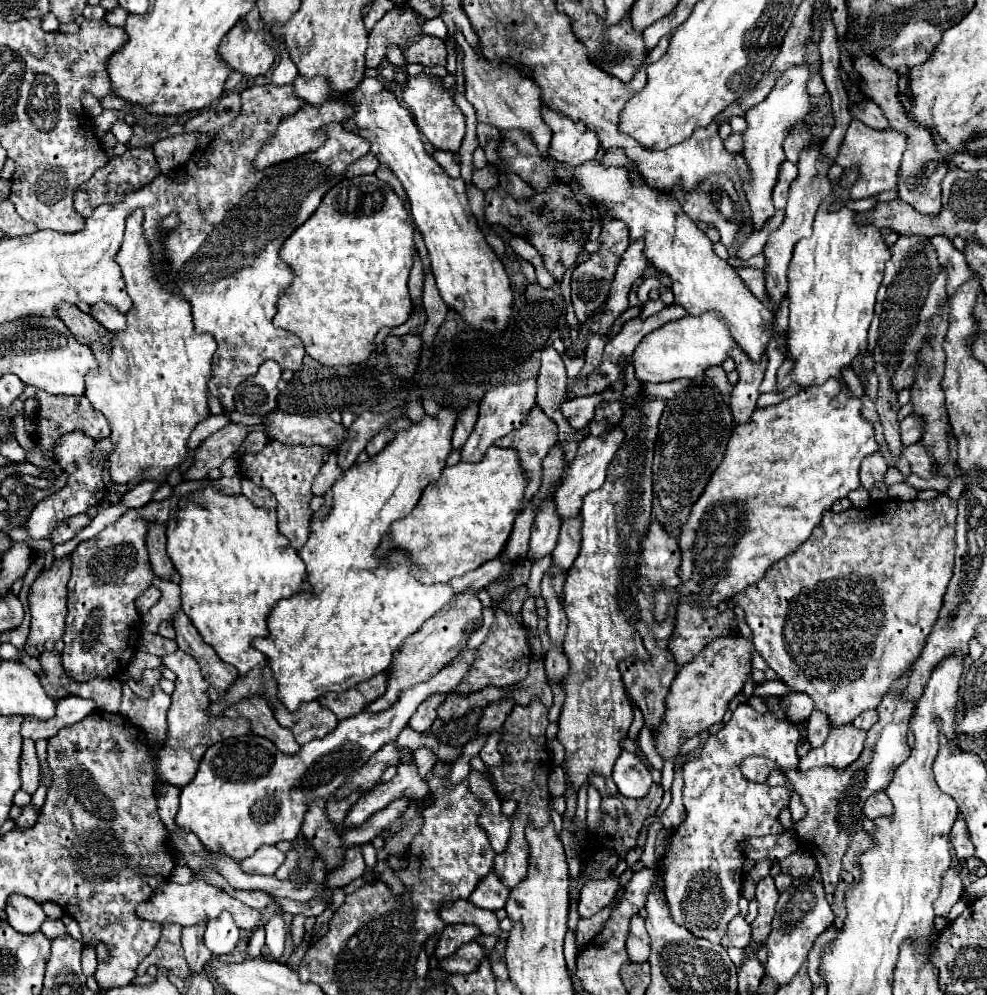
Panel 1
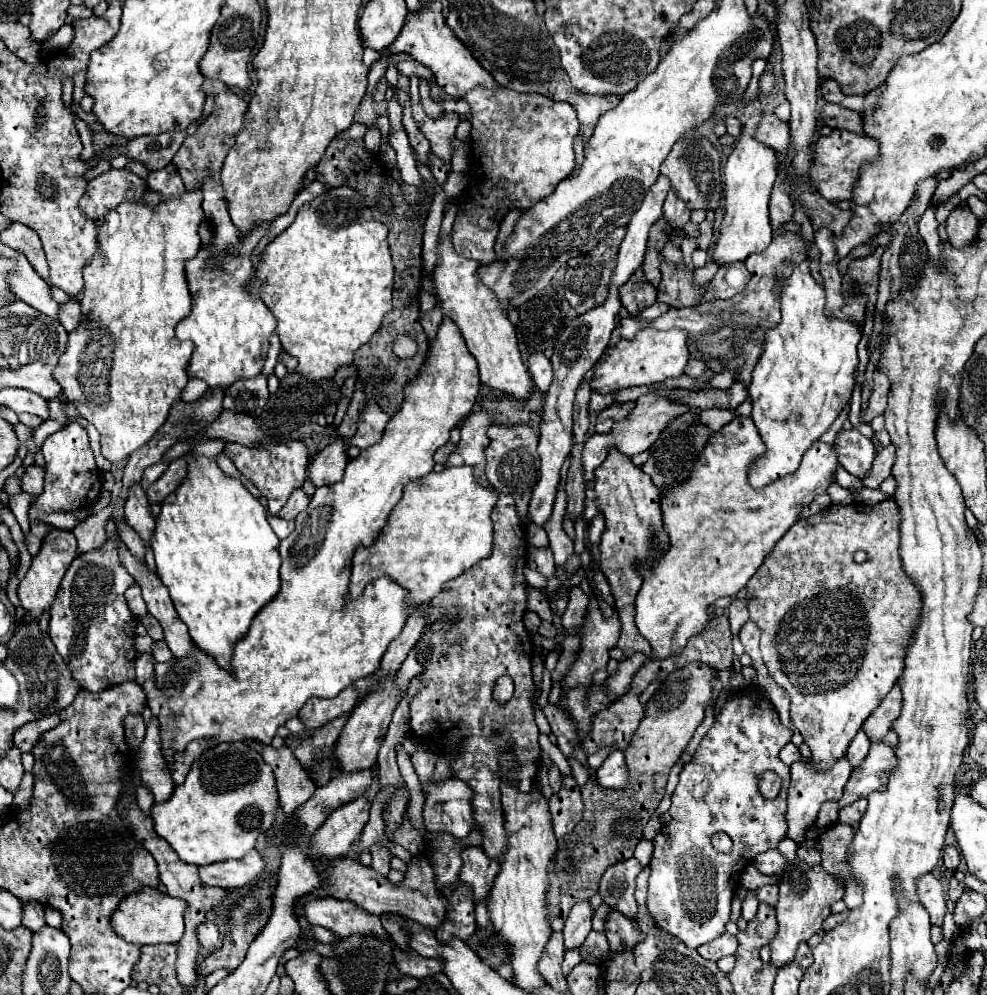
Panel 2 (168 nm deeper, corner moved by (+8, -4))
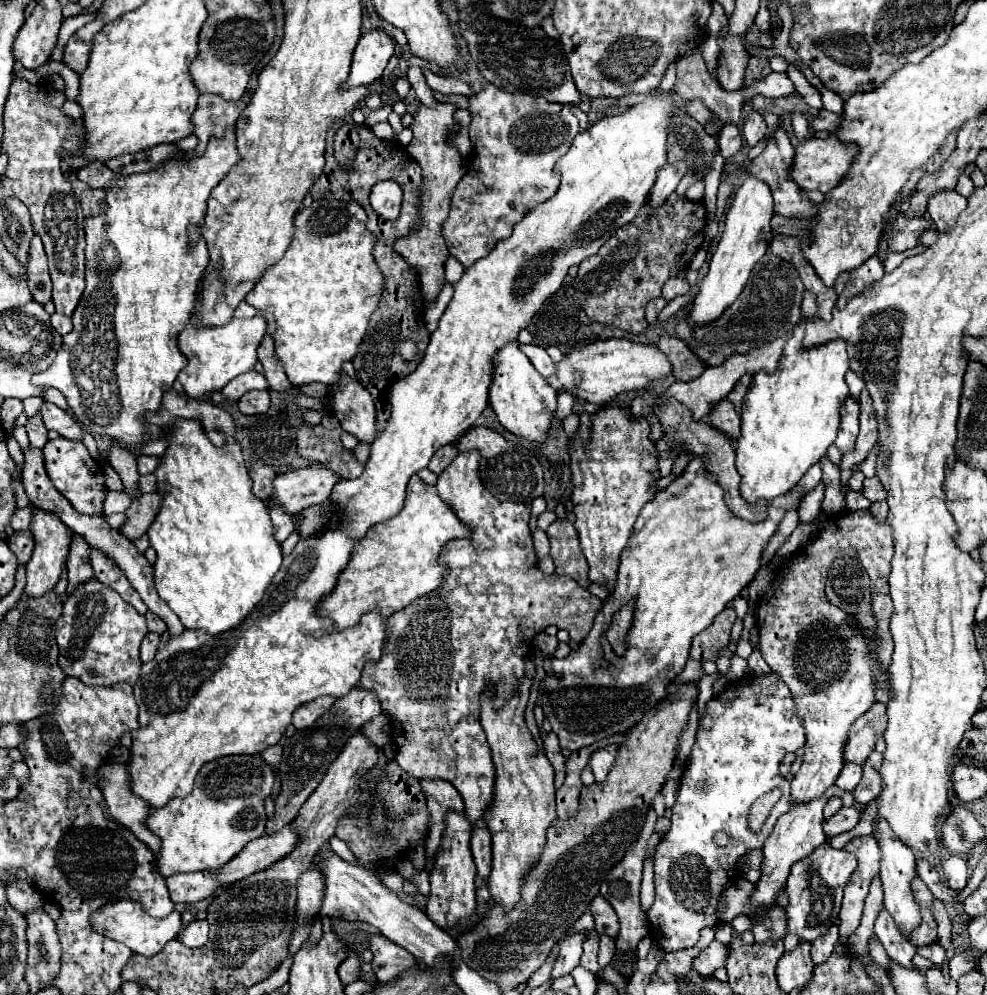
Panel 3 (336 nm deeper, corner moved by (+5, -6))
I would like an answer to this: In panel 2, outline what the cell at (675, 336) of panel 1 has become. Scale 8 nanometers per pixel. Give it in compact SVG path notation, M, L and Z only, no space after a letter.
M680 328L672 330L644 330L636 334L634 340L620 340L616 346L608 348L596 364L596 372L590 380L592 390L610 394L630 386L658 384L668 378L678 378L684 374L684 368L690 360L688 352L688 332Z

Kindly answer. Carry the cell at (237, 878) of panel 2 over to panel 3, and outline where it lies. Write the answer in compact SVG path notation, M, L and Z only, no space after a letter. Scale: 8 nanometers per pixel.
M191 872L191 874L169 876L165 882L173 904L179 904L179 902L191 904L191 902L205 900L219 888L211 872Z

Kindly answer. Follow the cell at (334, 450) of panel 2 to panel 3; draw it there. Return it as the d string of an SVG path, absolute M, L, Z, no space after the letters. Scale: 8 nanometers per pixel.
M323 466L283 472L275 478L273 494L267 498L267 502L281 506L287 514L297 514L311 504L323 502L331 494L337 480L339 478Z

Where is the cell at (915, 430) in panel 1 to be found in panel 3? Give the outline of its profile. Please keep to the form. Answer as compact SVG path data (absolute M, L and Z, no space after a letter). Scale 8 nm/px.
M867 478L867 480L865 480L863 496L865 496L867 500L871 500L871 502L881 502L881 500L885 500L885 492L883 492L883 486L879 484L879 480Z

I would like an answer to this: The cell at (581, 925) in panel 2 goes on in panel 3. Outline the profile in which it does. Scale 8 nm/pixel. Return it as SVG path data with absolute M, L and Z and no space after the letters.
M571 934L571 936L565 936L561 942L559 942L559 956L555 960L555 966L553 966L553 972L551 976L553 978L561 978L561 976L567 976L575 966L579 966L579 958L581 958L581 946L583 946L583 934Z

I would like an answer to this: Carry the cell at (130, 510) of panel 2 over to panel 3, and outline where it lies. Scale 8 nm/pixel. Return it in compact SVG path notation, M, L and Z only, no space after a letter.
M111 444L109 446L109 464L119 472L123 484L125 484L125 492L131 496L131 498L137 498L139 496L139 490L137 490L137 480L139 480L139 472L137 472L137 462L135 462L135 456L117 446L117 444Z

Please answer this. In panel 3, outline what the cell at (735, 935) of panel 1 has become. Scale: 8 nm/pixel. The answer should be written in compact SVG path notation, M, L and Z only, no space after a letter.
M713 940L705 950L701 950L701 954L693 960L691 970L695 970L699 976L707 978L713 976L713 972L721 966L725 966L725 956L727 956L727 948L725 944Z

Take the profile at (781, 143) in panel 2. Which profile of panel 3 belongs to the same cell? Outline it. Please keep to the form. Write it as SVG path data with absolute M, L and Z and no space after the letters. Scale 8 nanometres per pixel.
M751 112L743 124L743 136L747 140L749 146L755 146L763 136L767 134L767 126L765 120L759 112Z

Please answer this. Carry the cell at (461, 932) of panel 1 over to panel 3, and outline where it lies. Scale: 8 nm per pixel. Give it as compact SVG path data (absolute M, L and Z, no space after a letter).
M447 812L445 830L435 858L435 868L431 870L431 896L427 902L427 916L439 926L455 926L457 922L469 920L475 914L475 864L469 848L471 824L461 812Z

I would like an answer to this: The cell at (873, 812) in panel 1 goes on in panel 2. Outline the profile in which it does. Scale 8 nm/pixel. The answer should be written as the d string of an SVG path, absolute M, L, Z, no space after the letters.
M860 798L860 800L856 800L852 806L842 808L842 810L838 812L840 822L844 822L844 824L860 822L860 818L862 818L862 816L864 816L864 812L866 812L866 804L868 804L868 800L866 800L866 798Z

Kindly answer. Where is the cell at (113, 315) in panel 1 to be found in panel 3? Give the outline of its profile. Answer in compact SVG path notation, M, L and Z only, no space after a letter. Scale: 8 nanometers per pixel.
M57 312L51 316L51 326L61 334L61 336L65 336L65 334L69 334L71 332L71 320L67 318L67 316L59 316Z

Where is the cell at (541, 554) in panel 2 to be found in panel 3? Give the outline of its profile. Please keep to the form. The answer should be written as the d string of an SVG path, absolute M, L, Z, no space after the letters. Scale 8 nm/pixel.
M539 528L533 530L533 544L535 544L535 552L537 552L537 558L545 558L549 556L549 540L547 540L547 534Z

